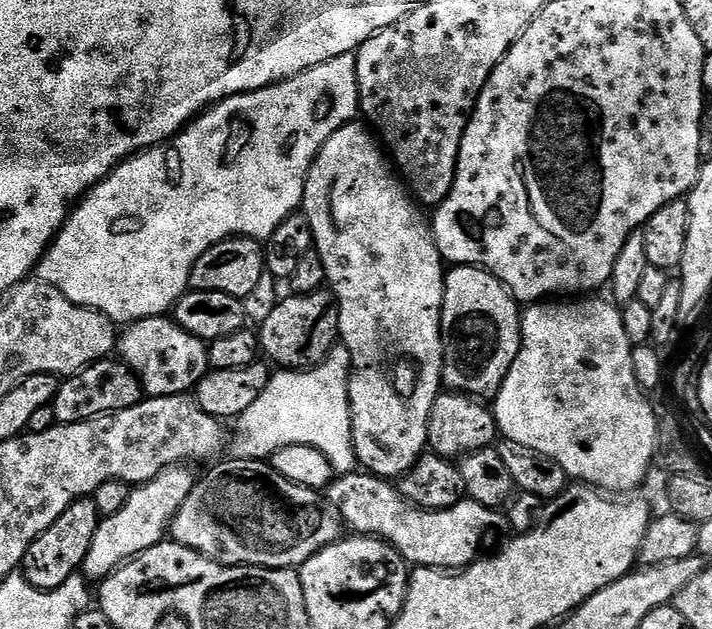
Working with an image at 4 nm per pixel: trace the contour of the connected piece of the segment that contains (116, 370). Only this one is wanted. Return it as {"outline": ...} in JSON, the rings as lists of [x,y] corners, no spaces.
{"outline":[[[105,358],[99,364],[92,364],[84,371],[67,377],[57,387],[56,399],[50,407],[54,410],[57,424],[77,424],[112,412],[130,410],[130,406],[140,403],[145,396],[144,387],[127,364],[116,358]]]}

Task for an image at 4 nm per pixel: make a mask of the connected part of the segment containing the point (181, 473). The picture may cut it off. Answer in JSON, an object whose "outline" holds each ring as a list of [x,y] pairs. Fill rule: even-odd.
{"outline":[[[169,466],[165,472],[158,473],[154,479],[147,480],[146,483],[133,487],[130,494],[130,502],[126,502],[126,506],[122,506],[122,510],[118,510],[118,514],[110,514],[101,519],[98,530],[94,534],[94,542],[90,542],[90,554],[86,554],[82,569],[83,575],[89,581],[103,582],[121,564],[128,563],[139,552],[150,550],[150,546],[154,546],[165,539],[172,520],[182,506],[182,502],[186,502],[186,498],[190,498],[190,490],[197,482],[197,477],[195,475],[192,476],[192,472],[188,468],[191,467]]]}

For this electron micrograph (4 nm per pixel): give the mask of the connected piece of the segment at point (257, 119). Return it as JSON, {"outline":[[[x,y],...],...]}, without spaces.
{"outline":[[[347,52],[338,58],[330,58],[310,70],[289,80],[281,80],[278,84],[271,84],[268,88],[259,88],[253,92],[239,92],[237,96],[227,96],[225,100],[212,105],[203,114],[196,117],[183,132],[176,133],[174,139],[167,145],[149,148],[129,156],[120,161],[105,180],[100,181],[95,188],[88,191],[88,195],[79,201],[68,213],[68,220],[61,228],[56,239],[52,241],[34,272],[41,284],[49,284],[59,290],[70,302],[80,308],[90,308],[93,312],[101,312],[109,320],[120,326],[127,326],[138,320],[150,320],[154,316],[164,316],[171,313],[189,287],[192,278],[192,267],[215,244],[221,244],[229,238],[249,236],[251,240],[267,241],[286,222],[288,216],[293,215],[303,205],[304,183],[308,177],[310,166],[316,160],[316,155],[330,138],[330,134],[338,131],[343,124],[353,123],[360,112],[360,91],[358,90],[358,74],[356,73],[356,58]]]}

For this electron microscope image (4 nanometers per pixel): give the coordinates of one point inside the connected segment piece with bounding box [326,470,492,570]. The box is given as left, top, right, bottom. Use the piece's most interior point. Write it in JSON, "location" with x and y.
{"location":[449,539]}

